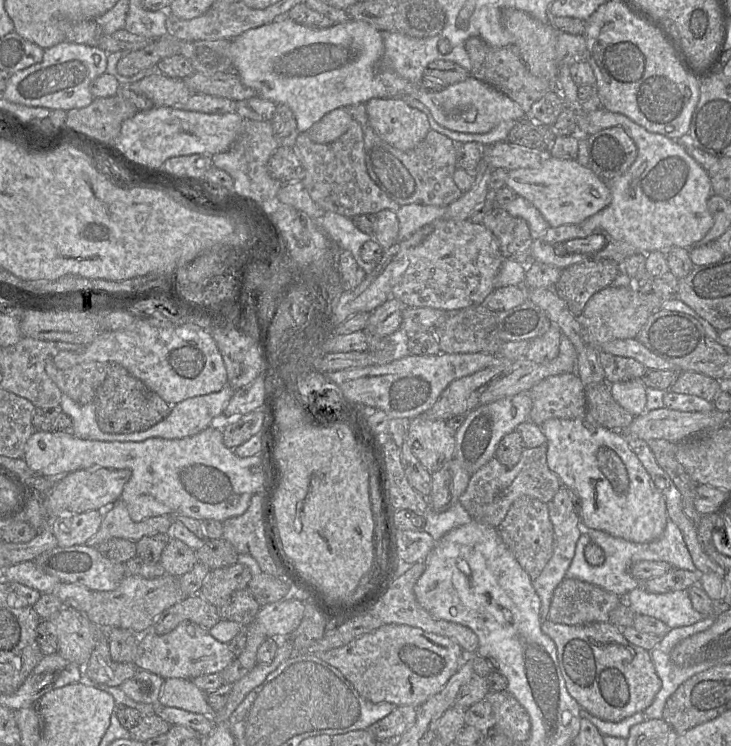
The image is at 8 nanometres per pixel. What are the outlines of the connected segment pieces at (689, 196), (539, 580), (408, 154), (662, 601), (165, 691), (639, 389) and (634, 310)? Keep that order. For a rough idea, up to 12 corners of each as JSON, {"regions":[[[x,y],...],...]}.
{"regions":[[[574,105],[577,133],[637,146],[583,221],[626,256],[693,248],[713,227],[709,172],[683,141]],[[562,486],[547,508],[553,552],[532,581],[547,619],[555,588],[566,577],[581,521]],[[365,104],[362,128],[370,178],[399,206],[447,207],[457,143],[430,129],[417,146],[389,145]],[[640,583],[624,596],[635,614],[669,629],[702,619],[687,590],[650,593]],[[167,678],[158,702],[215,720],[207,692],[192,680]],[[640,378],[609,385],[634,417],[645,413],[648,388]],[[634,285],[608,286],[578,318],[597,348],[635,338],[652,312]]]}

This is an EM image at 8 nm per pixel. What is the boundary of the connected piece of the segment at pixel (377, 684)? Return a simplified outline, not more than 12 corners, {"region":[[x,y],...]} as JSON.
{"region":[[387,624],[319,658],[377,704],[419,707],[466,655]]}

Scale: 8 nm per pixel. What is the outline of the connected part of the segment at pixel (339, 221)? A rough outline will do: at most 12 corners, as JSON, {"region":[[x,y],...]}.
{"region":[[326,211],[315,221],[328,238],[352,256],[366,274],[377,262],[365,263],[362,245],[373,238],[351,218]]}

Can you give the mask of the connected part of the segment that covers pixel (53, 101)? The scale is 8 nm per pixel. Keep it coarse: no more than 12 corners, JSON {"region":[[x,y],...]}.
{"region":[[63,41],[10,76],[3,97],[64,111],[90,105],[108,53]]}

